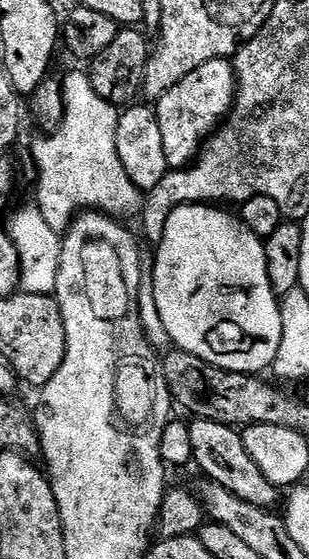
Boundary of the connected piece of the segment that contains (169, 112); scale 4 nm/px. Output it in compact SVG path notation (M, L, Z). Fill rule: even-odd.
M216 58L207 60L207 64L199 64L195 72L187 72L187 76L183 76L175 88L163 92L163 96L156 99L159 133L163 135L163 156L167 156L170 168L188 167L196 159L213 131L229 117L229 111L233 109L233 97L236 95L237 77L233 75L232 61ZM192 82L194 95L181 98Z

